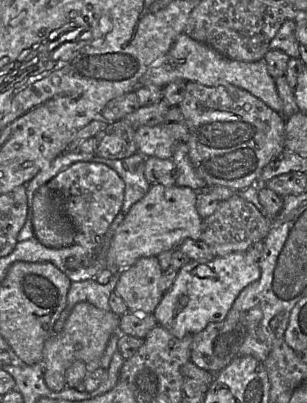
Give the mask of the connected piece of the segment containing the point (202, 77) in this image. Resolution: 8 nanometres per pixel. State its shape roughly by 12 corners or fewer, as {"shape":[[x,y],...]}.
{"shape":[[183,32],[138,85],[231,84],[283,104],[264,57],[230,59]]}

